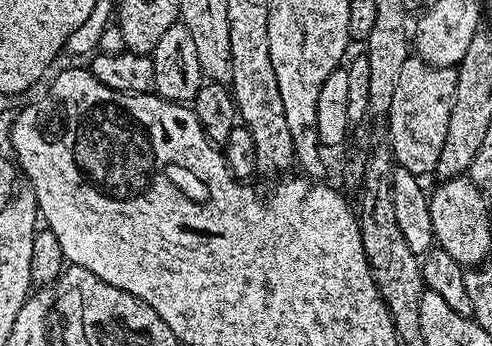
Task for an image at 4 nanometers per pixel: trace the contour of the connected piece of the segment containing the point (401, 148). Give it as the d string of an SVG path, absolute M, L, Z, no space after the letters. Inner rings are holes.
M411 55L404 63L404 67L400 67L400 76L396 78L396 92L392 94L392 107L388 114L390 120L388 144L394 152L395 162L401 168L419 175L434 173L440 151L443 150L444 139L447 138L448 119L456 95L457 75L457 68L441 69L430 66L417 55Z

